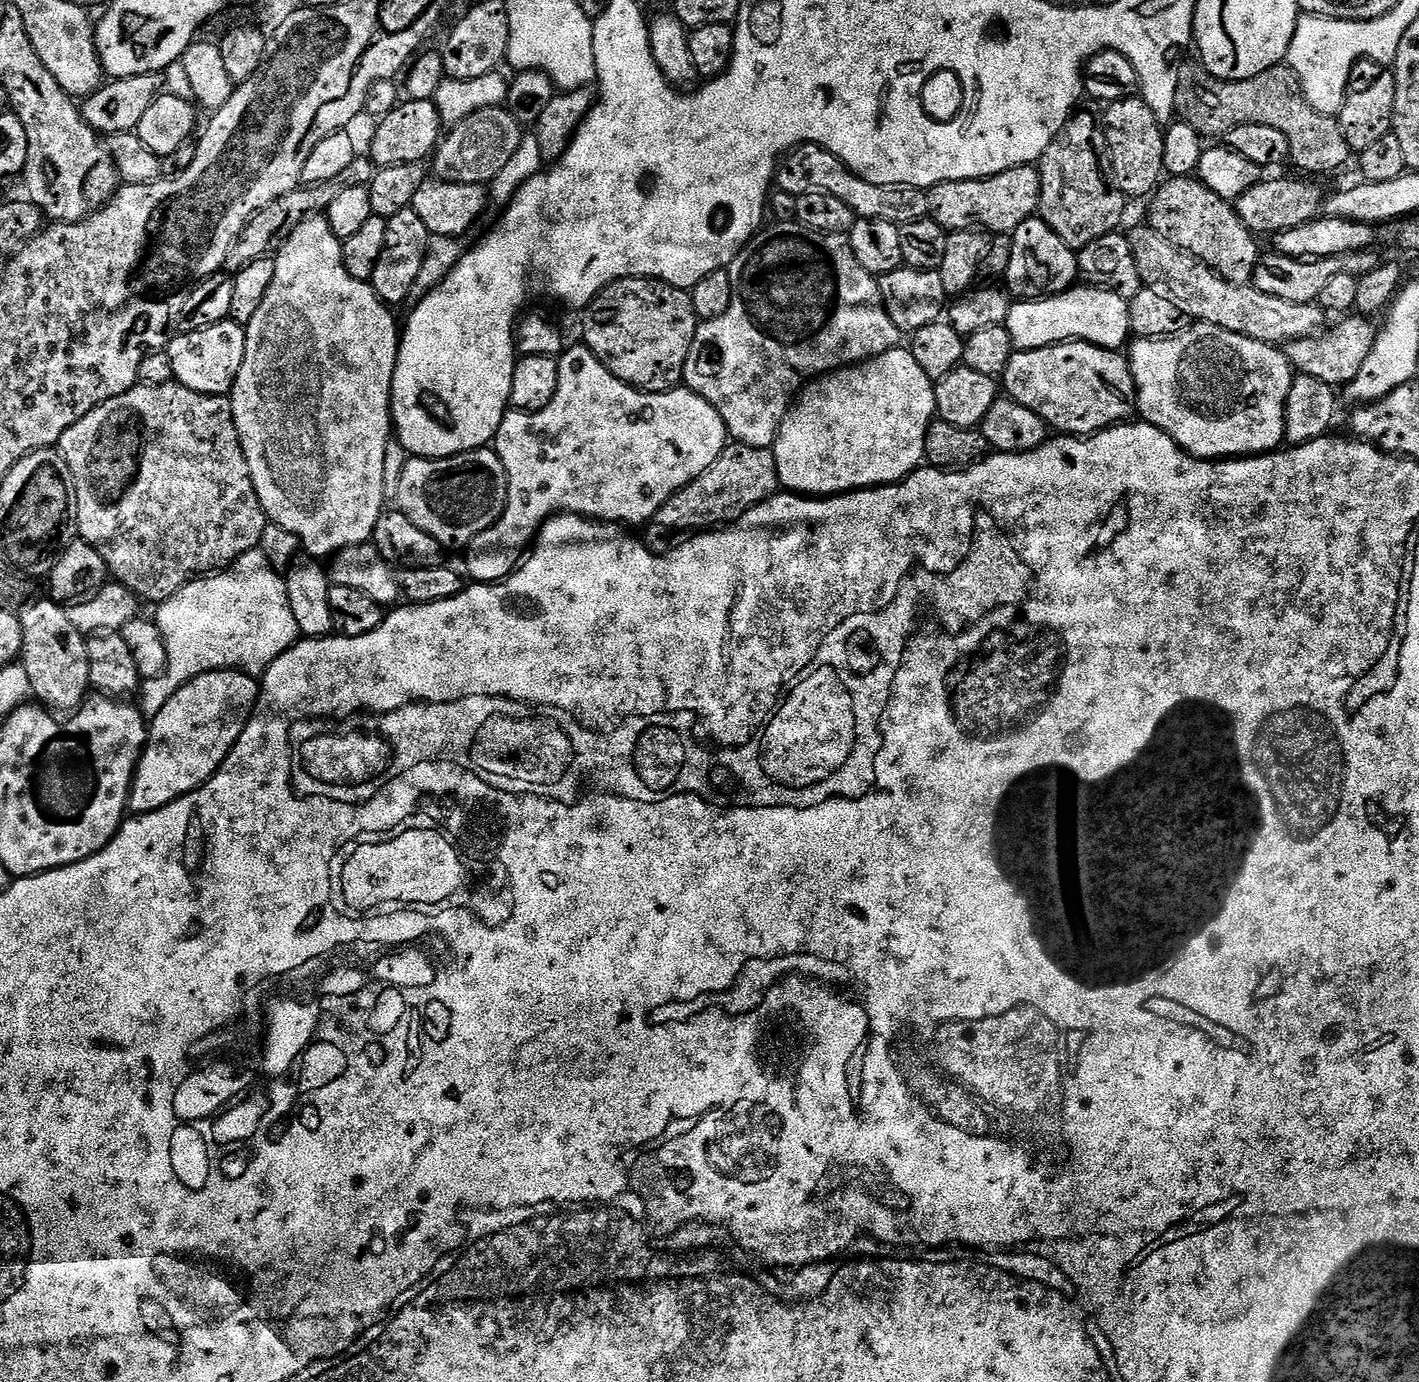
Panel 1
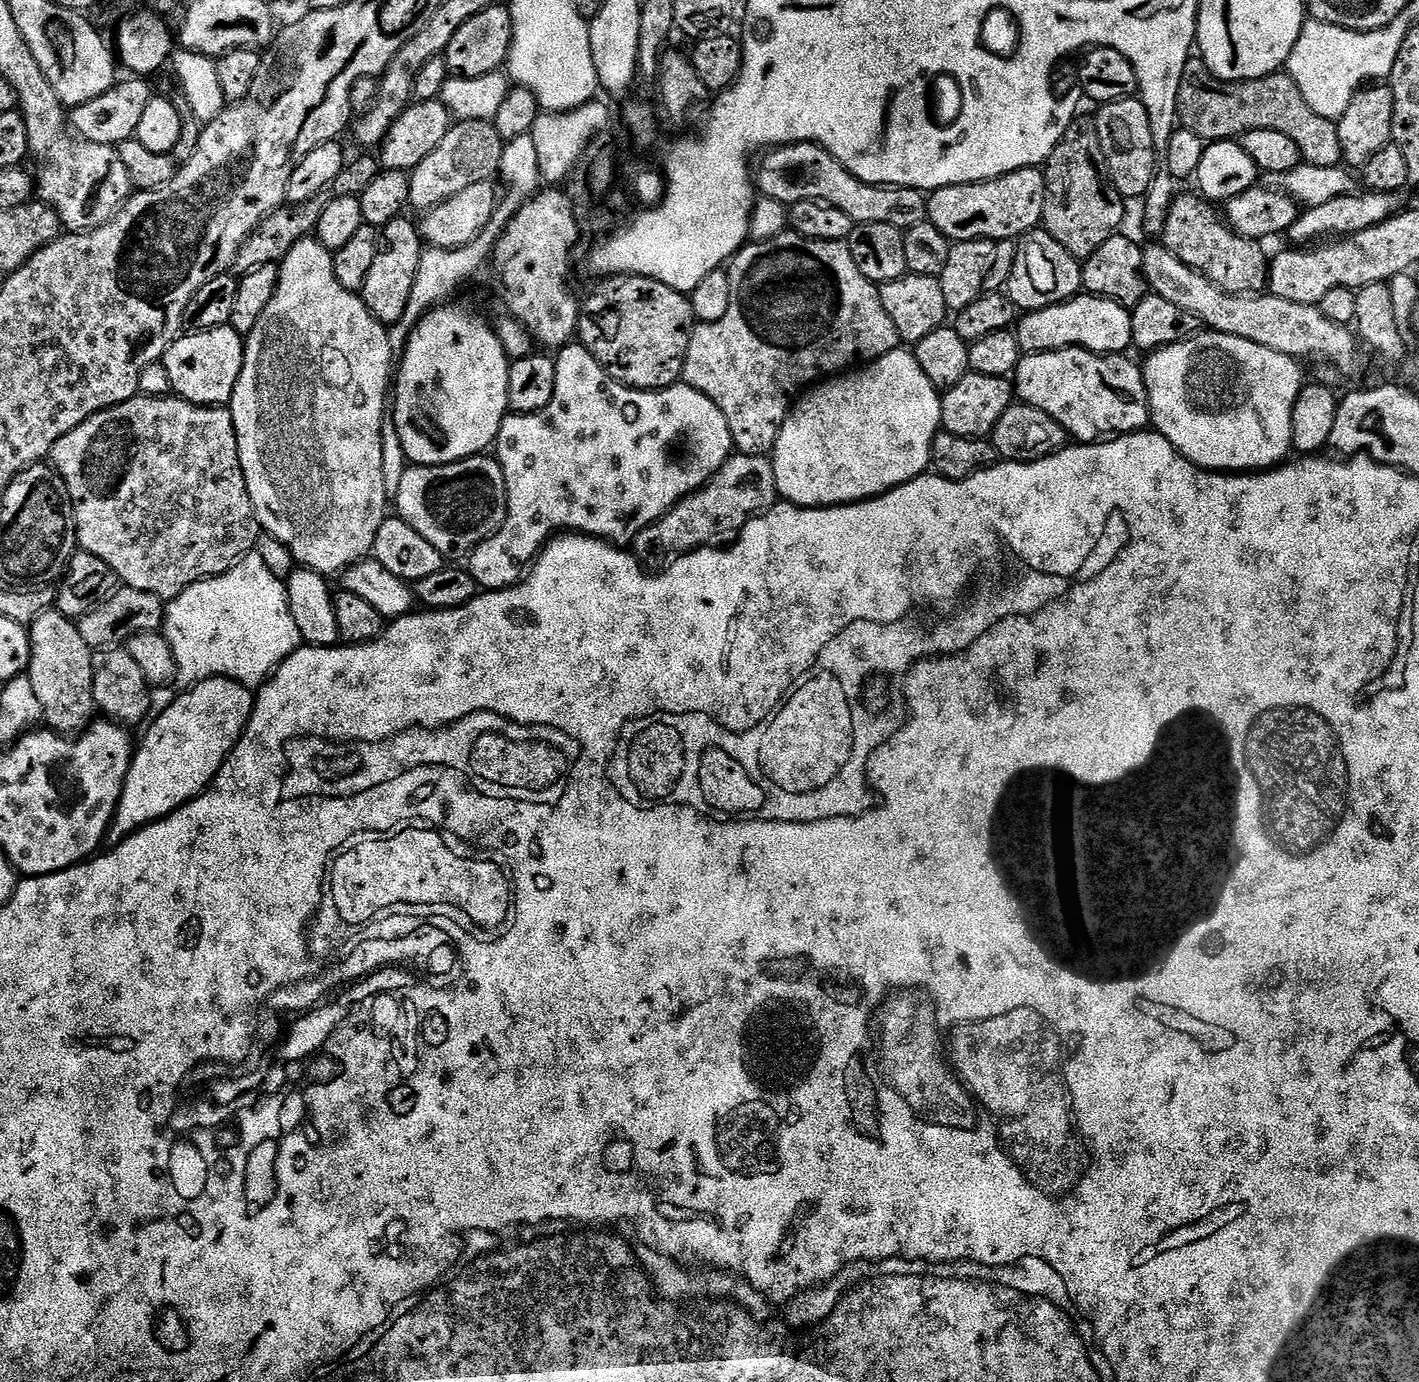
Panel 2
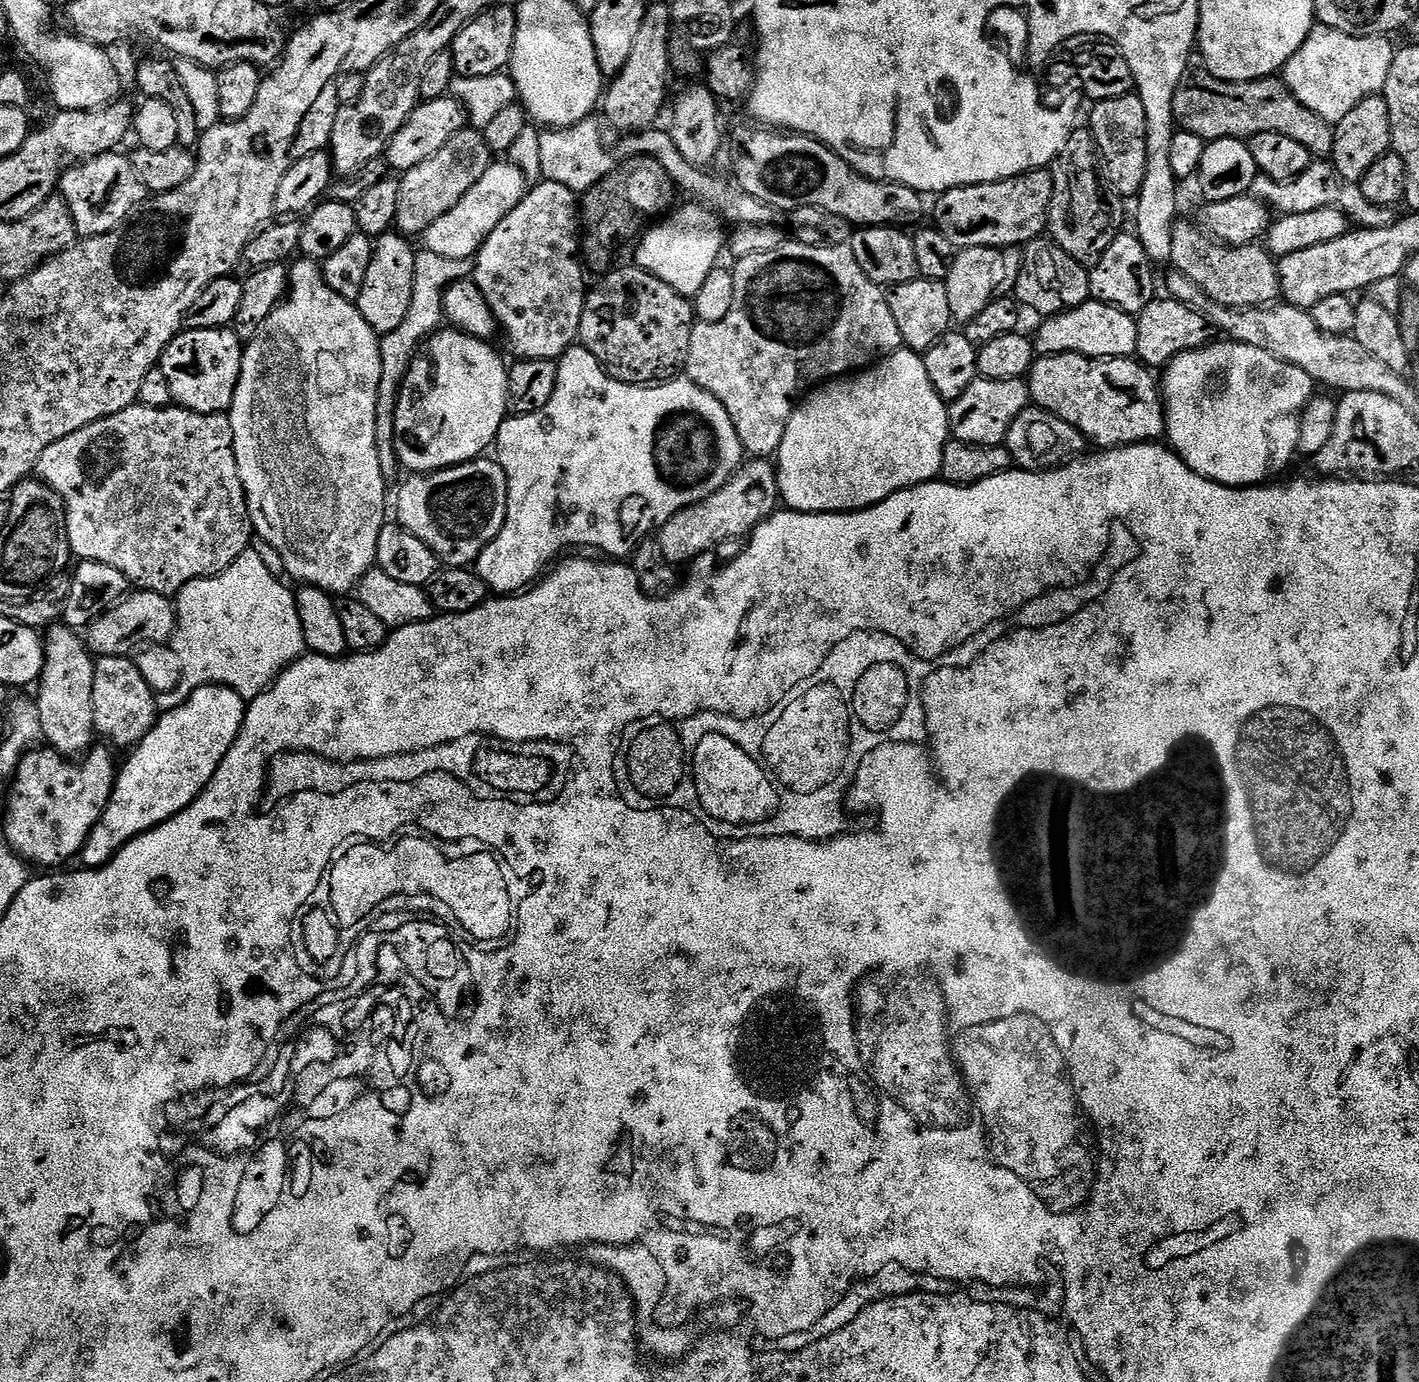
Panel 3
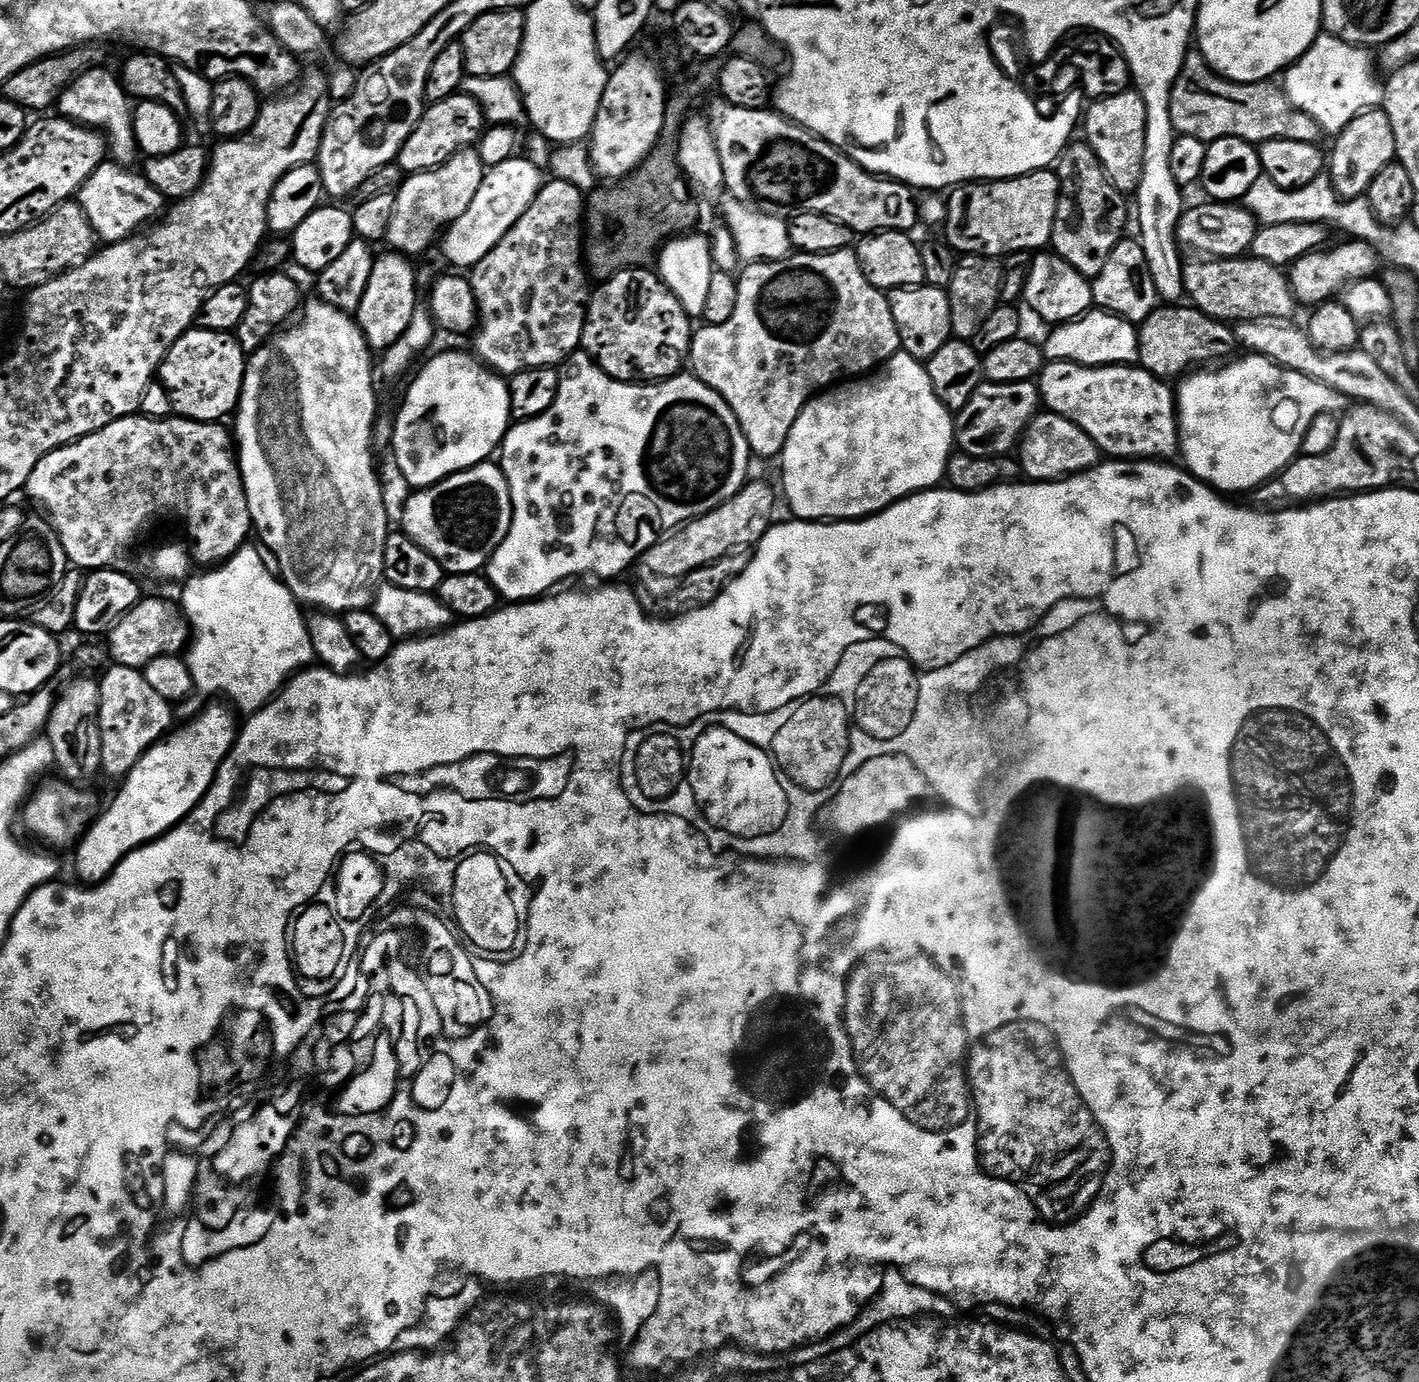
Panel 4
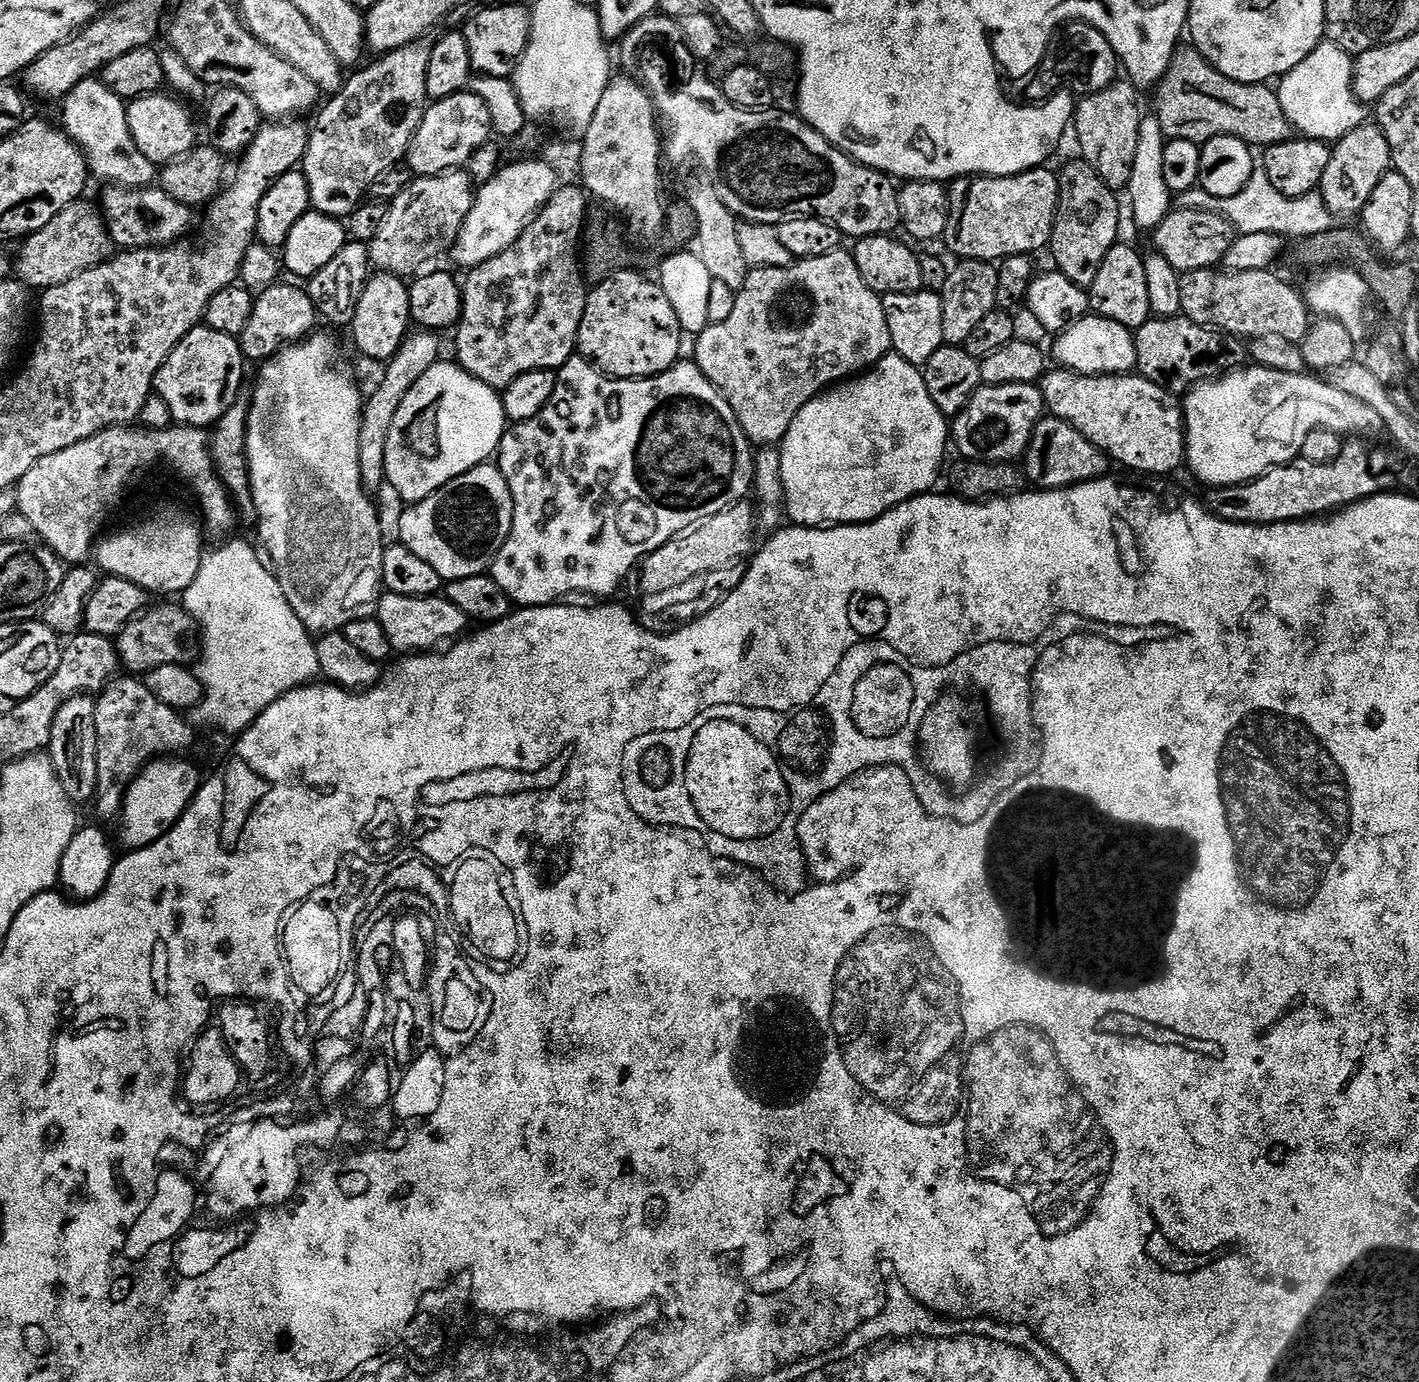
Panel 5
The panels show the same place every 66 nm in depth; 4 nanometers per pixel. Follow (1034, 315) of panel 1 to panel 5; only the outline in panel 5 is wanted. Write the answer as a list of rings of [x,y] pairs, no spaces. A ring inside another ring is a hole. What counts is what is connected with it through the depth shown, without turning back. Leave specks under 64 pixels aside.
[[[1095,314],[1083,316],[1075,320],[1066,331],[1055,337],[1056,345],[1050,348],[1050,356],[1056,359],[1059,367],[1067,368],[1069,372],[1077,372],[1083,376],[1122,376],[1131,373],[1136,366],[1136,337],[1133,329],[1122,326],[1118,322],[1110,322],[1110,318],[1102,318]]]

